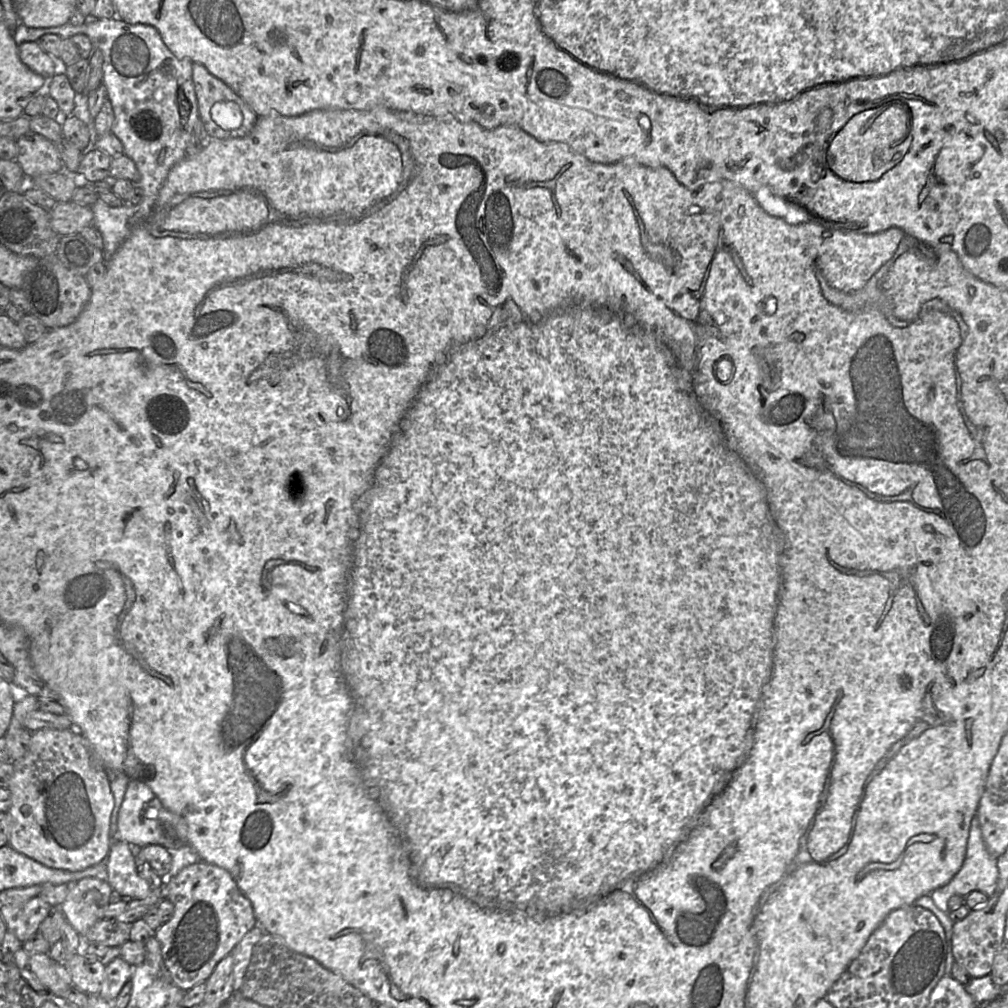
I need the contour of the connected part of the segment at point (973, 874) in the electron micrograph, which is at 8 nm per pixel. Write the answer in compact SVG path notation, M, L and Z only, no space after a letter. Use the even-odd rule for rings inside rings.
M972 817L963 863L954 877L944 886L930 893L935 905L948 913L948 901L953 895L966 897L972 891L992 896L998 881L997 858L992 856L983 840L980 822Z

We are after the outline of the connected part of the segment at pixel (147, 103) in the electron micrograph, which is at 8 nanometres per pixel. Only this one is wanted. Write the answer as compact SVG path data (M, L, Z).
M118 17L108 19L88 19L84 24L74 26L66 23L62 26L49 28L28 27L19 23L13 36L17 45L24 42L37 42L45 34L56 34L61 38L71 38L76 34L85 34L91 40L94 49L99 49L103 55L102 84L107 90L114 111L112 133L123 144L124 154L130 157L140 172L140 184L144 191L142 201L137 205L122 205L112 207L100 198L90 207L94 215L94 226L101 232L104 242L104 261L110 261L127 238L145 222L153 213L157 204L160 190L171 168L185 158L188 136L193 132L193 127L198 115L197 99L192 80L192 64L189 59L177 59L164 44L159 32L148 24L129 24Z

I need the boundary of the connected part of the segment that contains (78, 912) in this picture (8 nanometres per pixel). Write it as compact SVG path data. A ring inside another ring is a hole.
M91 877L67 885L69 891L61 909L83 939L86 932L102 919L105 908L114 898L113 889L107 880Z

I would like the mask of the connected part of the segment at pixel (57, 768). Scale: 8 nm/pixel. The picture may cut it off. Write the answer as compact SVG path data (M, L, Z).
M73 725L70 729L43 728L31 731L26 754L12 762L14 773L9 781L11 806L9 816L10 845L37 862L55 869L81 871L103 861L111 847L111 813L114 796L110 774L96 756L90 741Z

